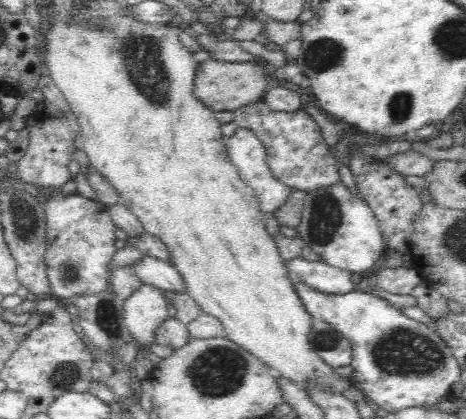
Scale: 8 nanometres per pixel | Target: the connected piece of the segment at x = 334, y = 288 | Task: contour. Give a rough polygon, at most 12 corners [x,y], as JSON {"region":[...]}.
{"region":[[298,256],[285,263],[298,281],[323,295],[357,289],[352,273]]}

